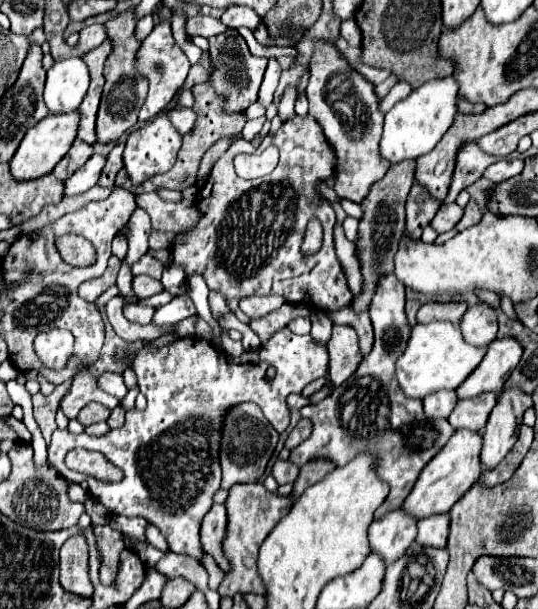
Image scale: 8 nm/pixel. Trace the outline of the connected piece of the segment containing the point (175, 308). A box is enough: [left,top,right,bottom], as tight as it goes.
[153,295,195,325]

